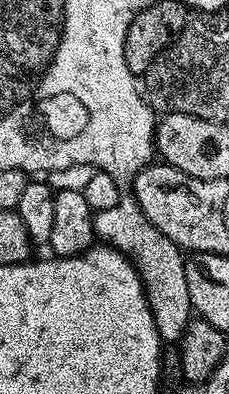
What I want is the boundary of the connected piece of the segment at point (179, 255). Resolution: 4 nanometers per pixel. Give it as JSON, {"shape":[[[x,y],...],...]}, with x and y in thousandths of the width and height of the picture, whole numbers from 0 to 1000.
{"shape":[[[576,500],[528,505],[445,536],[437,528],[406,548],[406,591],[445,619],[524,637],[607,693],[651,766],[651,792],[677,805],[677,835],[694,835],[703,863],[725,873],[786,873],[852,799],[834,744],[817,744],[817,657],[790,629],[712,602],[712,591],[642,561],[624,530],[607,530],[598,508]]]}

